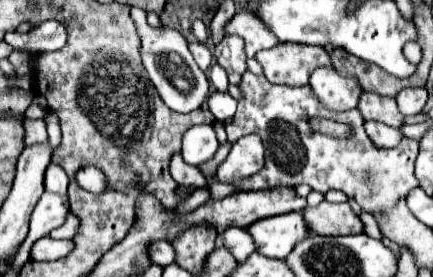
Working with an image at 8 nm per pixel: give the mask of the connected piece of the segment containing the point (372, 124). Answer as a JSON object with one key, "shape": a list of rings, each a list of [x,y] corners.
{"shape":[[[366,121],[366,133],[380,147],[396,147],[402,139],[400,129],[388,127],[388,125],[378,123],[378,121]]]}

